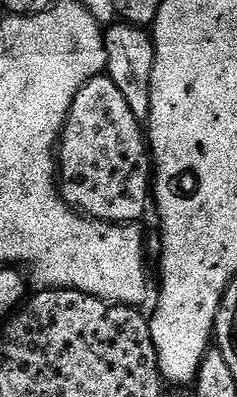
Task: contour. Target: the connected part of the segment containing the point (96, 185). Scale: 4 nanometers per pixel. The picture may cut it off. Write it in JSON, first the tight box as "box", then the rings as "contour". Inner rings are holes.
{"box":[57,74,153,224],"contour":[[[107,74],[94,76],[73,98],[73,106],[67,115],[67,125],[57,149],[57,183],[63,201],[76,212],[103,220],[107,224],[133,224],[142,221],[147,204],[153,200],[153,161],[144,125],[125,102],[124,95]]]}

